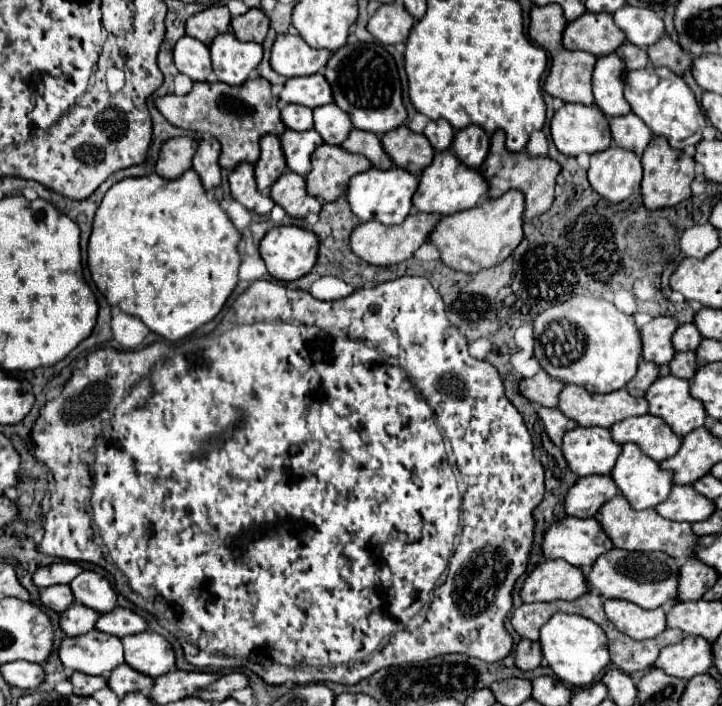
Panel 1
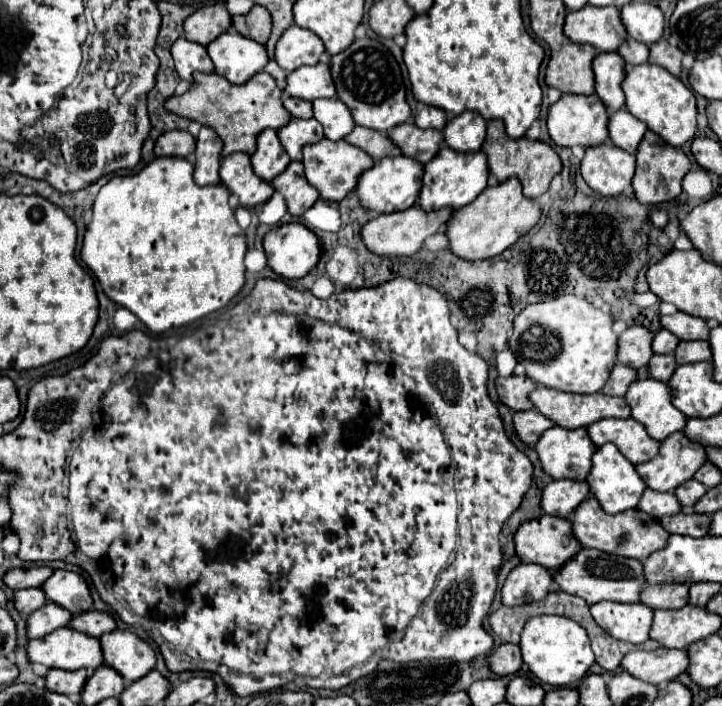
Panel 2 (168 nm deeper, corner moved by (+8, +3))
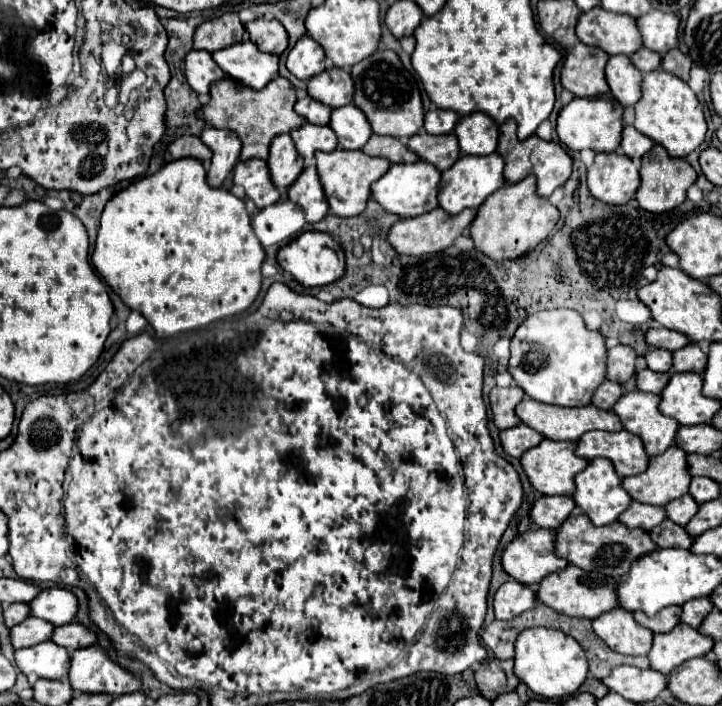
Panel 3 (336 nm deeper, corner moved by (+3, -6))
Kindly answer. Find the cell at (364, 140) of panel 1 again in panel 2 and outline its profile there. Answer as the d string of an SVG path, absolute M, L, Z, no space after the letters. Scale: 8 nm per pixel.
M355 126L351 134L345 136L345 140L353 146L359 146L361 150L365 150L375 162L379 158L387 158L387 156L399 156L399 148L381 132L377 130L369 130L369 128L361 128Z

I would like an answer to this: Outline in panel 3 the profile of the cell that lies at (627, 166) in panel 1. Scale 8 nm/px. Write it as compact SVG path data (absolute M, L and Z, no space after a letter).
M620 151L596 153L594 165L586 173L588 189L602 203L628 203L640 185L638 167Z

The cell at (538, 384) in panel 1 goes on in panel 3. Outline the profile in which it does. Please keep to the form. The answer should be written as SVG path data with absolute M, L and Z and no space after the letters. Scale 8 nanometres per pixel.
M494 387L490 391L490 409L494 409L492 419L498 429L510 429L518 425L514 407L522 401L524 391L520 387Z

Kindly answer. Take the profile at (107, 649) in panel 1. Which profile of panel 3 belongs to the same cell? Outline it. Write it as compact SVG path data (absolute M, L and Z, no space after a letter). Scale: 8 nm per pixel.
M52 641L38 643L28 649L18 649L14 653L16 665L24 675L38 675L42 679L60 679L68 675L70 655L62 647L54 647Z

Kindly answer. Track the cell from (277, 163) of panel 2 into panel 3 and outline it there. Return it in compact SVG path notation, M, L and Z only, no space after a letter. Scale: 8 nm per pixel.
M278 135L270 145L268 167L278 189L288 189L304 169L304 157L298 155L290 135Z

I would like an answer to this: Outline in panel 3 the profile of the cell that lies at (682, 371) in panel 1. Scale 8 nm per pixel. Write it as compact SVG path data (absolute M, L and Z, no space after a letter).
M642 369L636 373L636 389L660 395L660 391L666 387L670 379L670 373L654 373L650 369Z

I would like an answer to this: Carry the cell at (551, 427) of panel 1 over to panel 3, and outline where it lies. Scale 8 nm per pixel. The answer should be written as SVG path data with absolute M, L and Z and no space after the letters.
M520 423L520 425L512 427L512 429L500 431L500 443L502 443L504 453L508 453L510 457L516 457L516 459L518 459L524 451L536 447L542 439L544 439L544 437L542 437L538 431L526 427L524 423Z

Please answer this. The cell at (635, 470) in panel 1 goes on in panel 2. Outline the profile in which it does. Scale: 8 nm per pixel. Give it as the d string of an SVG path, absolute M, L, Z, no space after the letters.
M605 444L605 446L597 448L597 452L593 454L593 468L587 476L587 482L591 486L593 496L601 502L603 510L609 514L617 514L617 512L623 512L629 508L637 508L637 502L645 490L645 482L637 474L635 466L629 460L625 460L625 456L613 444Z

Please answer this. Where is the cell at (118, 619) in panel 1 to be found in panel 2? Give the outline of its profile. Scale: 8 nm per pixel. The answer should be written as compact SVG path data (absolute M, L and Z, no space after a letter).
M89 610L89 612L83 612L79 616L73 616L73 620L69 622L69 626L75 628L75 630L79 630L79 632L85 632L89 636L99 638L101 634L113 632L117 628L117 622L115 622L115 618L113 618L111 612Z

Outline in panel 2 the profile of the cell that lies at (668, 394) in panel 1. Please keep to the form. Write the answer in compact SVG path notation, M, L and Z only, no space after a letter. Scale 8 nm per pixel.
M655 378L635 380L627 394L631 416L637 418L655 440L665 440L669 434L685 428L685 414L671 402L671 390L667 384Z

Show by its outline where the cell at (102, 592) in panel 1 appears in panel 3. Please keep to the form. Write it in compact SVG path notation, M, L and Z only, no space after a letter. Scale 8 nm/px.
M52 587L52 589L42 589L36 595L36 599L32 599L28 605L32 617L44 619L58 627L74 621L78 599L64 587Z

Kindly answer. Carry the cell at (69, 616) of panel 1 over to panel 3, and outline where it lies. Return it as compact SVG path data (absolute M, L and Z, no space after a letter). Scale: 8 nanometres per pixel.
M28 617L10 629L10 641L12 641L14 649L32 647L32 645L38 645L42 641L48 641L52 631L54 631L52 623L46 623L46 621L36 619L36 617Z

